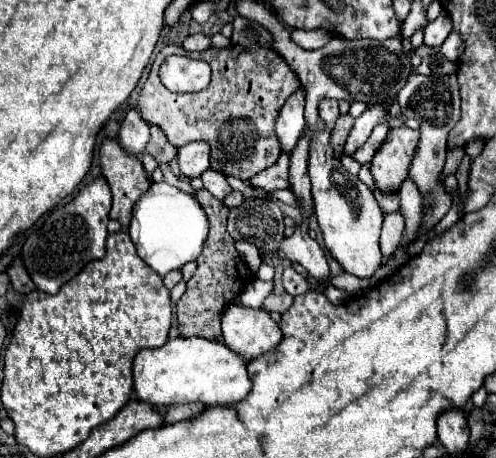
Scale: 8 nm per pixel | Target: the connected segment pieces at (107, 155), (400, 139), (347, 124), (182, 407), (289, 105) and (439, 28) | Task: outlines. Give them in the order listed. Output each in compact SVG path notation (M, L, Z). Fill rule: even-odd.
M107 138L101 148L101 168L103 176L109 182L113 192L113 206L109 218L117 220L121 226L129 226L133 204L145 194L151 186L149 176L141 164L141 160L129 152L125 152L115 138Z
M409 126L391 128L371 162L371 176L379 190L399 190L415 154L419 132Z
M343 114L343 116L339 116L339 120L335 122L335 126L331 130L331 145L334 149L335 158L341 159L347 134L349 134L349 130L353 128L353 122L355 122L355 118L353 118L351 114Z
M175 404L175 406L167 408L165 422L175 424L175 422L181 422L181 420L189 420L189 418L201 414L203 410L205 410L203 404Z
M297 88L297 92L293 92L293 96L289 96L289 100L285 100L285 104L279 112L275 132L281 142L283 152L291 152L303 134L303 126L305 126L303 106L305 106L305 90Z
M441 12L433 22L427 24L427 28L425 28L425 44L433 46L433 48L439 48L449 34L451 34L449 14Z

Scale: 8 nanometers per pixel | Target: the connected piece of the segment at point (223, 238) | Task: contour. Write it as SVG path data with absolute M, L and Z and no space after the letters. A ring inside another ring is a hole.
M205 188L197 190L195 198L205 208L211 228L209 228L205 248L201 256L197 258L199 268L193 274L193 278L187 282L187 290L177 304L177 324L179 324L177 328L183 338L201 336L207 340L219 340L221 338L221 314L255 280L255 274L247 268L245 260L241 260L235 248L235 240L227 234L227 218L231 210L225 208L221 200L213 198L211 192L207 192Z

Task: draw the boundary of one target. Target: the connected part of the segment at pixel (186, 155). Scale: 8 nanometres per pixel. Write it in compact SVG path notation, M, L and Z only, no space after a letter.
M191 142L183 148L179 148L179 168L187 178L201 176L211 164L209 164L209 144Z

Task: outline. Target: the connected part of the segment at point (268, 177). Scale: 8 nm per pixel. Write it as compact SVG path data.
M281 154L273 166L259 172L249 182L257 188L287 188L289 186L289 156L291 154Z

